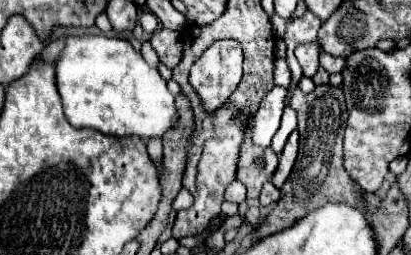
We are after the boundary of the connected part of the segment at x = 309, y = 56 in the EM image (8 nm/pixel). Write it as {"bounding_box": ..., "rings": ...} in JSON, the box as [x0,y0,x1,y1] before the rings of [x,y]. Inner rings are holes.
{"bounding_box":[295,43,321,77],"rings":[[[305,43],[305,45],[299,45],[295,49],[295,57],[297,57],[299,65],[303,67],[303,75],[305,77],[313,77],[317,73],[319,53],[321,53],[319,43]]]}

